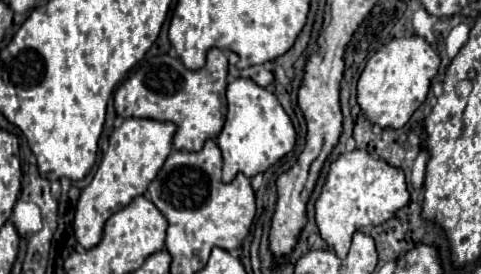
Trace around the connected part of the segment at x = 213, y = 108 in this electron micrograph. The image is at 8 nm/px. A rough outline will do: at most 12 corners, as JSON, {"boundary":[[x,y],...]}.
{"boundary":[[227,57],[189,71],[143,59],[113,95],[119,117],[177,125],[173,147],[199,151],[227,115]]}

